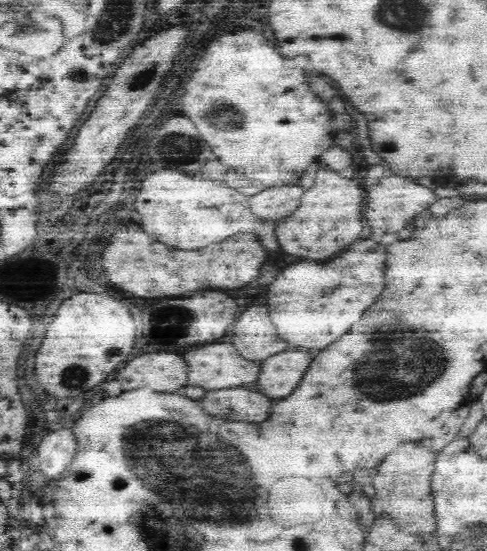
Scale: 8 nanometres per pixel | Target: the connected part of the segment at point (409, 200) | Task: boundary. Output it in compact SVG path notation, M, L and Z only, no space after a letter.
M388 174L380 180L376 188L372 188L368 192L368 198L366 198L366 218L370 222L376 222L376 218L413 218L415 220L416 214L424 212L434 200L438 198L436 191L419 185L416 181L411 180L408 177L402 177L399 175Z

